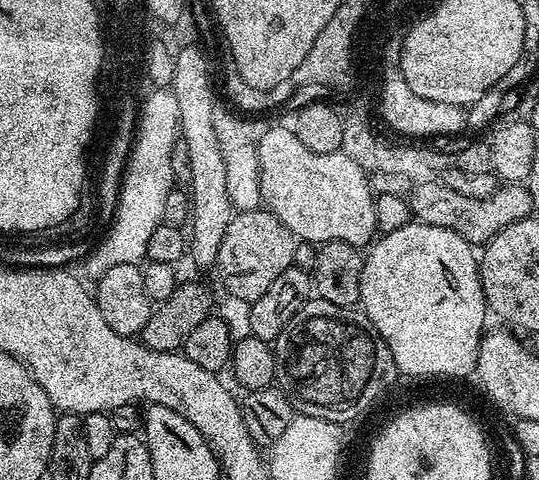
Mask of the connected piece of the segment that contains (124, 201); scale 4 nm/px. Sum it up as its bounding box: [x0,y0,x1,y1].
[85,86,180,278]

